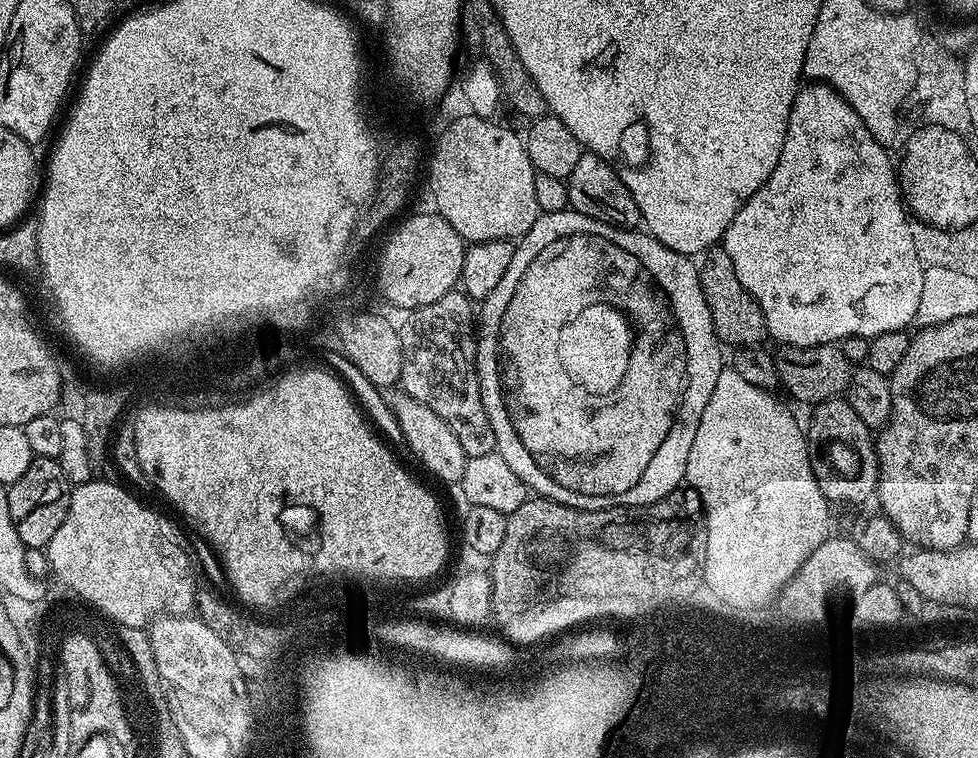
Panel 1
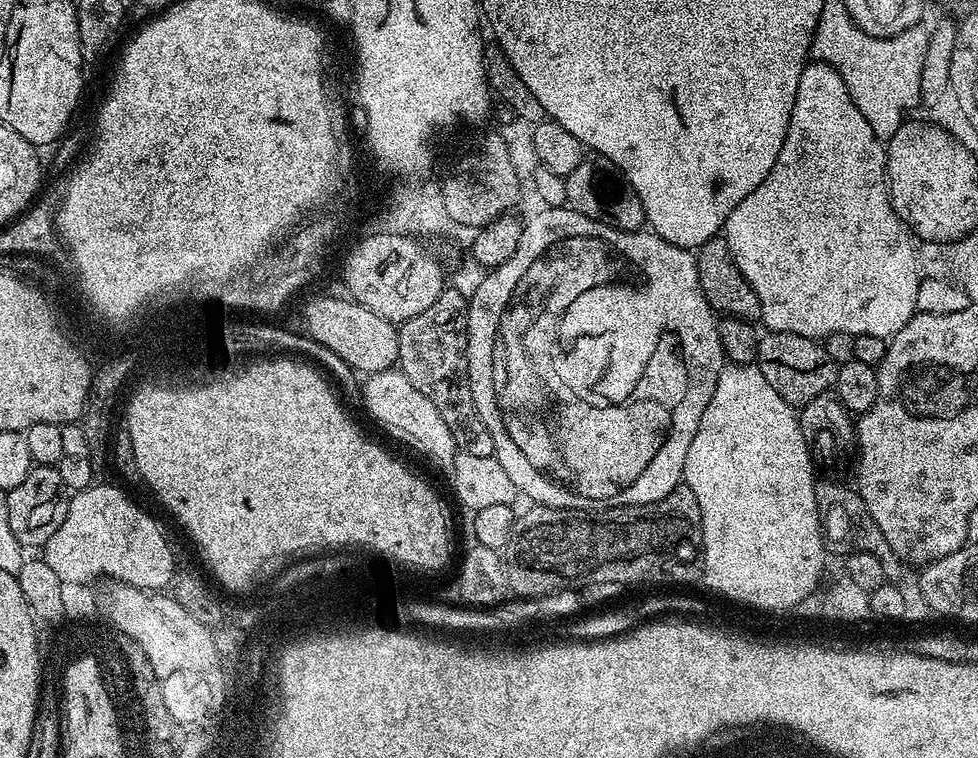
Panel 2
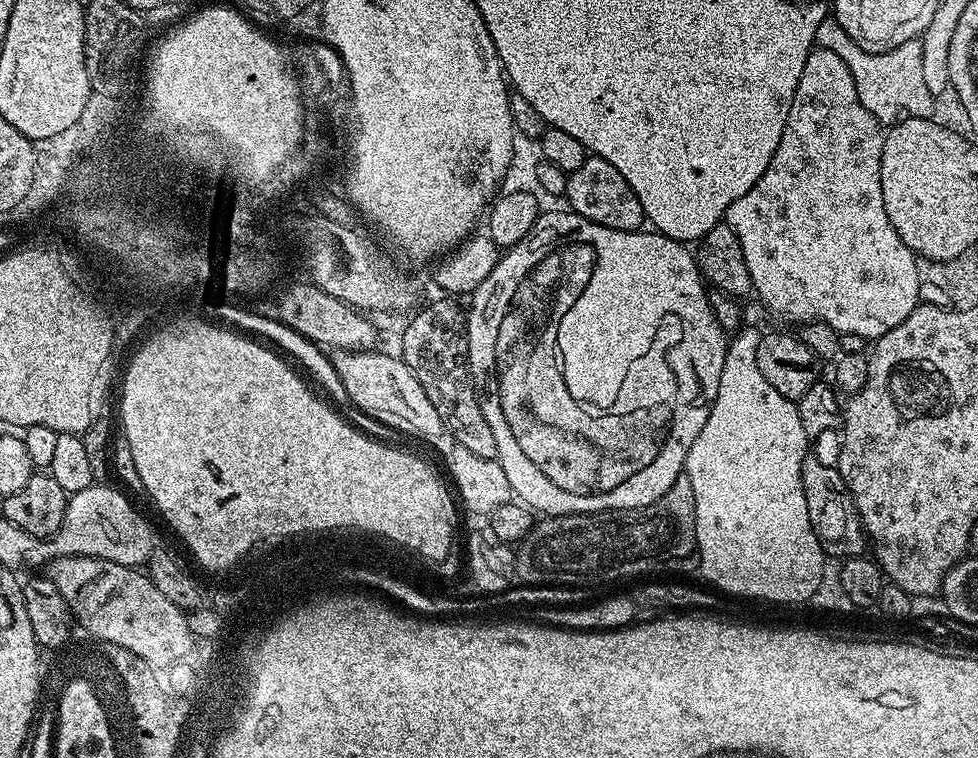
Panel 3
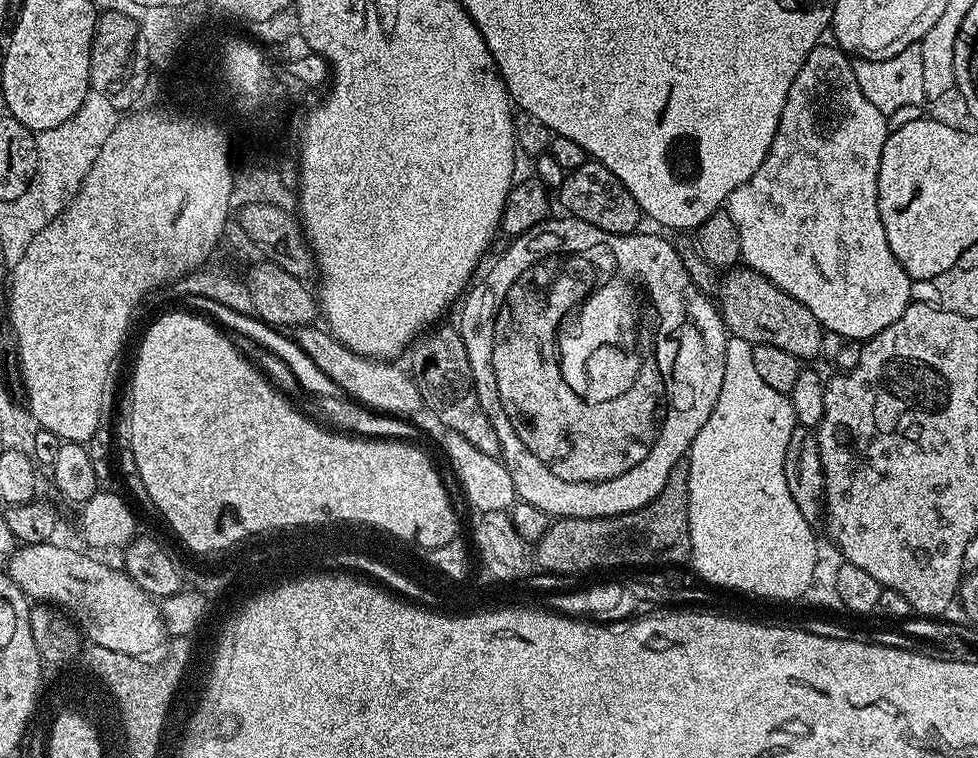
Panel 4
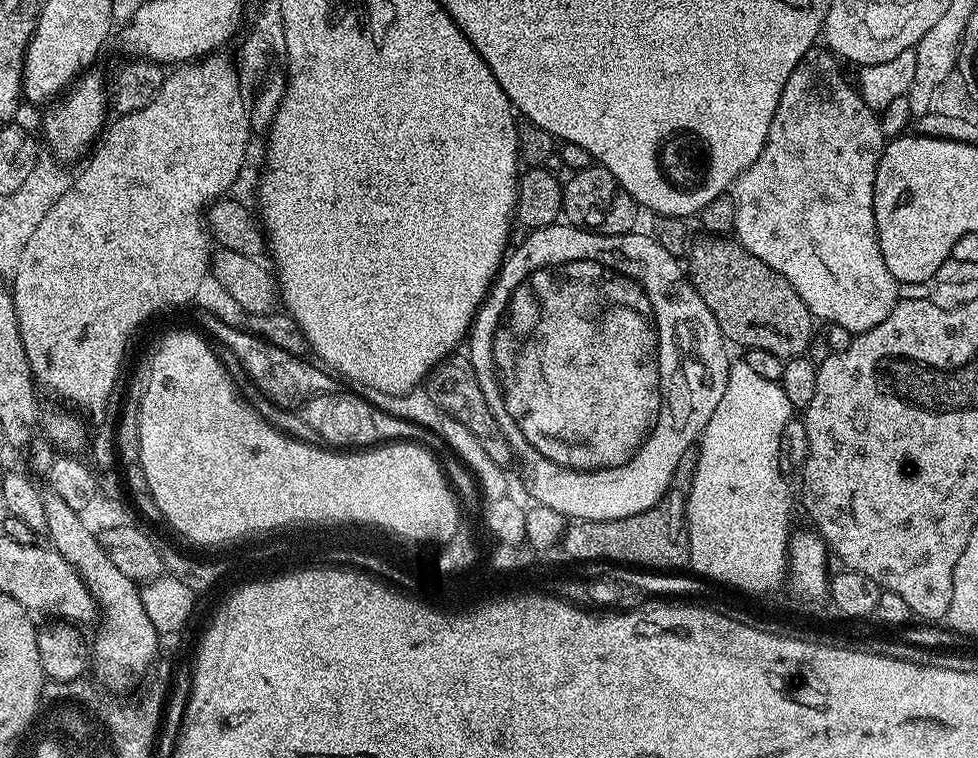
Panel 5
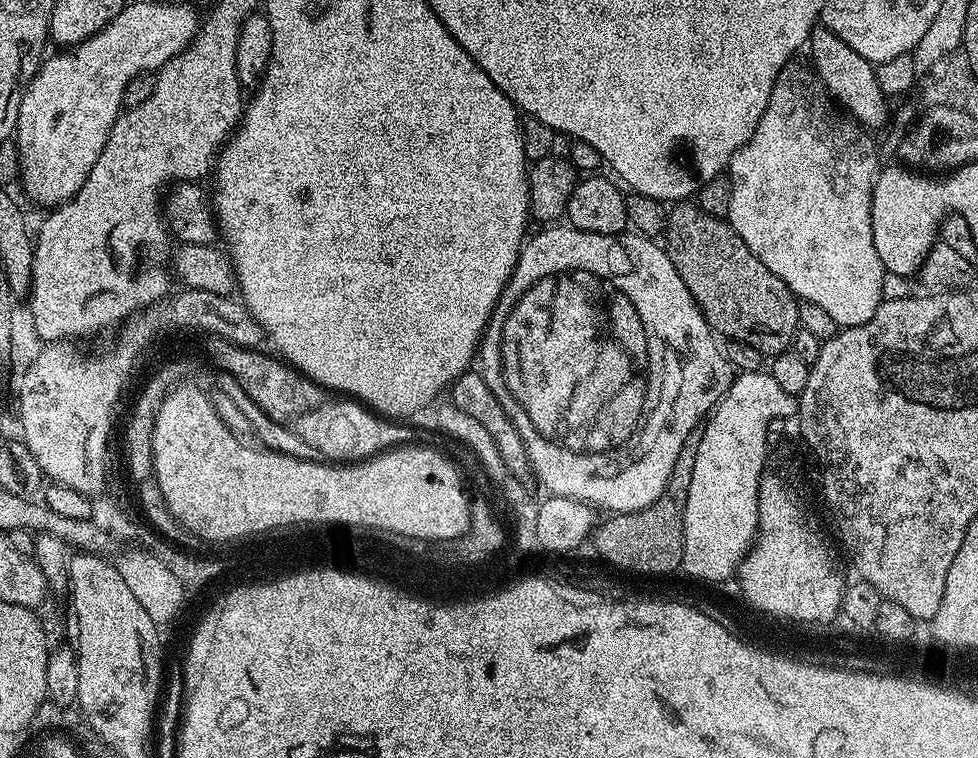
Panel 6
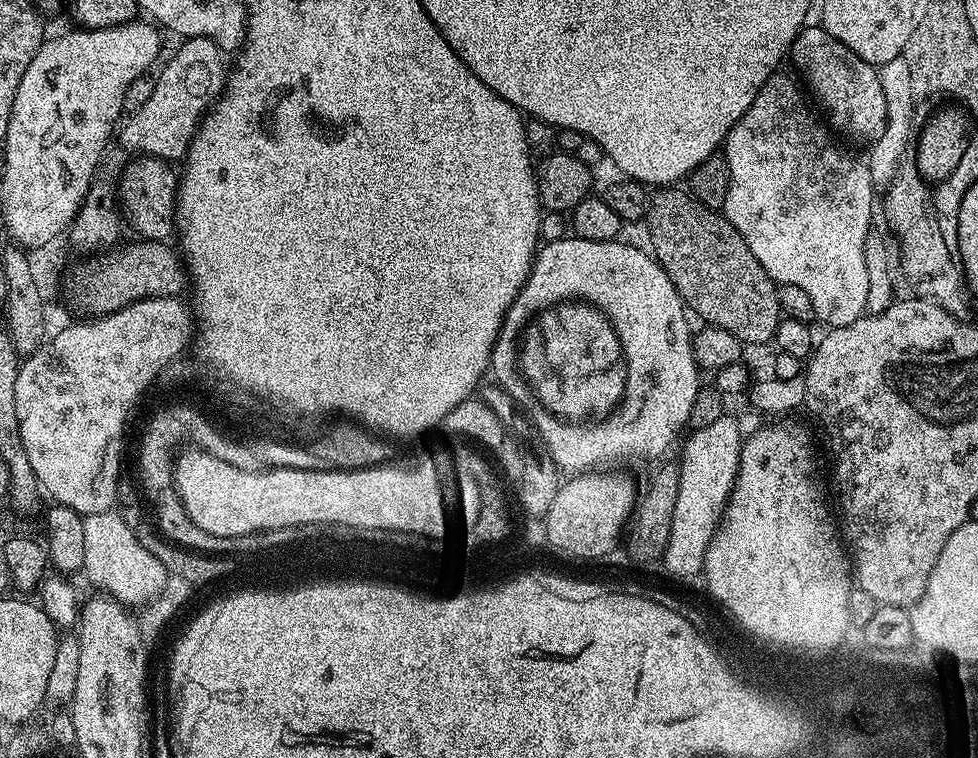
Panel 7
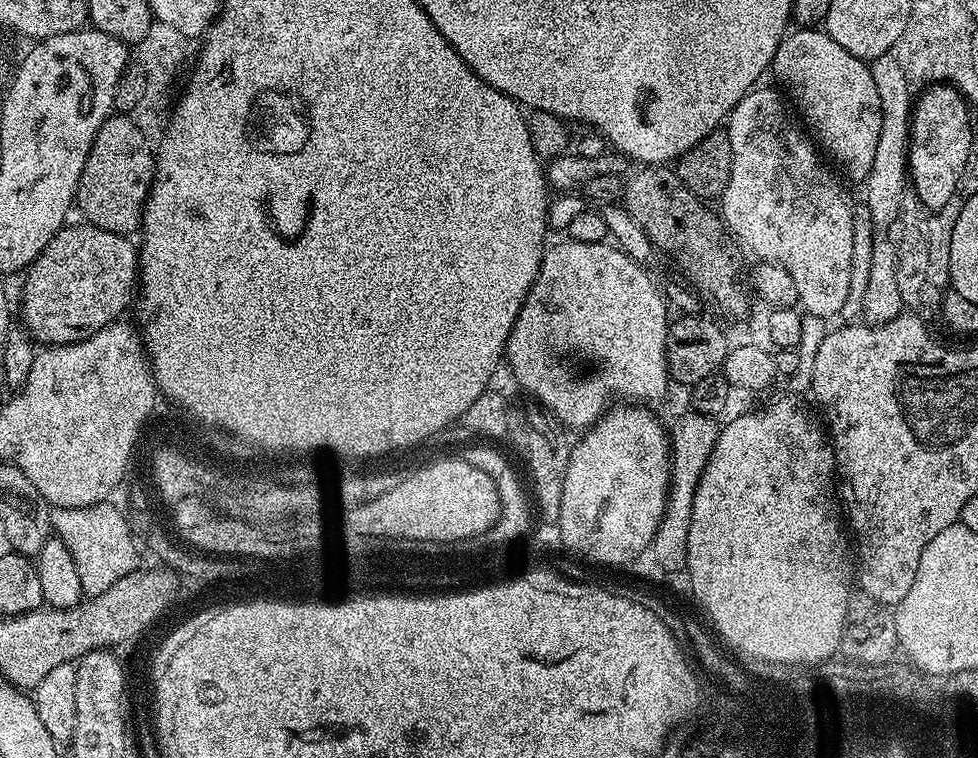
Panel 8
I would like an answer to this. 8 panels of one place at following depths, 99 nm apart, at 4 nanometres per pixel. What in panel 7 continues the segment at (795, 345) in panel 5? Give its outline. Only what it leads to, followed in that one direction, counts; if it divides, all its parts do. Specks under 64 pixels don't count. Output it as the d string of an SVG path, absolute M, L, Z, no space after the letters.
M664 186L659 189L657 196L651 197L646 225L648 224L648 236L652 239L651 251L661 266L666 270L670 282L678 290L685 305L693 313L704 319L705 325L721 328L729 331L743 342L749 344L764 344L773 339L776 335L776 328L779 326L782 313L780 311L780 299L776 293L778 287L776 281L762 270L762 262L750 254L750 246L730 226L730 222L717 209L707 208L702 202L698 202L691 191L680 186Z

